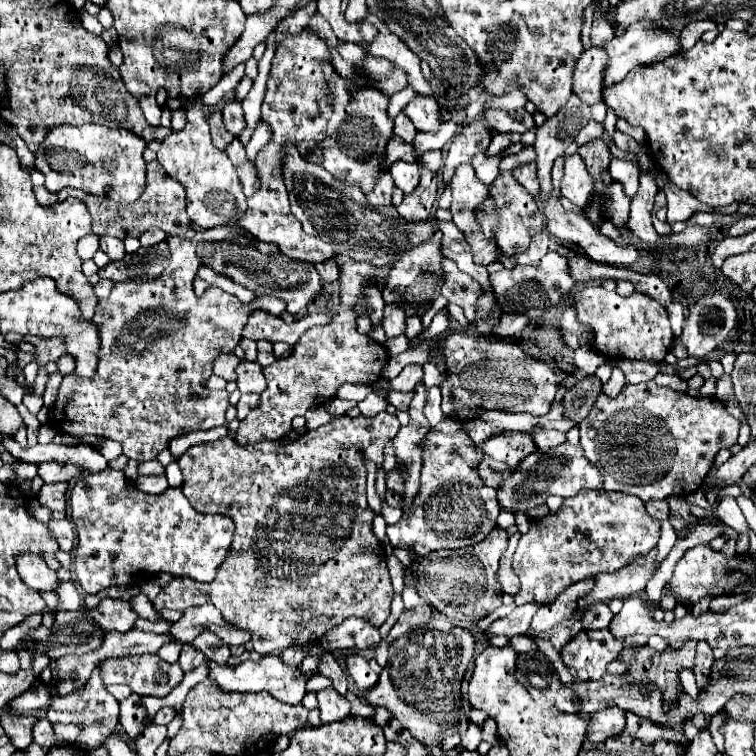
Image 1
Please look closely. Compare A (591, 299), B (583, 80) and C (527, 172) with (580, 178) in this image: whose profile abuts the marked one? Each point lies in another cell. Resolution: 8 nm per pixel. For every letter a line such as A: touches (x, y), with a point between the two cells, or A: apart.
A: apart
B: apart
C: apart

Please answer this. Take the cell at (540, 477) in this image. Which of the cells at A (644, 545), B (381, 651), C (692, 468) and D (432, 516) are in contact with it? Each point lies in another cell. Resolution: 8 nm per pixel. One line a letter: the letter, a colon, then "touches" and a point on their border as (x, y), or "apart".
A: touches (583, 490)
B: apart
C: touches (598, 470)
D: touches (497, 500)

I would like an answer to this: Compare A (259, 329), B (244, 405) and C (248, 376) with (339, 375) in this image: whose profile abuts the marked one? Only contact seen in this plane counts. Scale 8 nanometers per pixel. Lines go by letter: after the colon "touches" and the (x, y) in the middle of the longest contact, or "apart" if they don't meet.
A: touches (326, 323)
B: touches (252, 410)
C: touches (266, 380)

